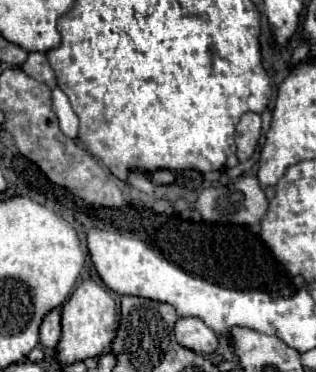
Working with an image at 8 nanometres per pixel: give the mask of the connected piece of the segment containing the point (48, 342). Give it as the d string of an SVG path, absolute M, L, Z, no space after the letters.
M50 310L44 316L44 322L40 324L40 344L44 344L46 348L56 348L58 340L62 334L62 326L60 326L60 310Z

